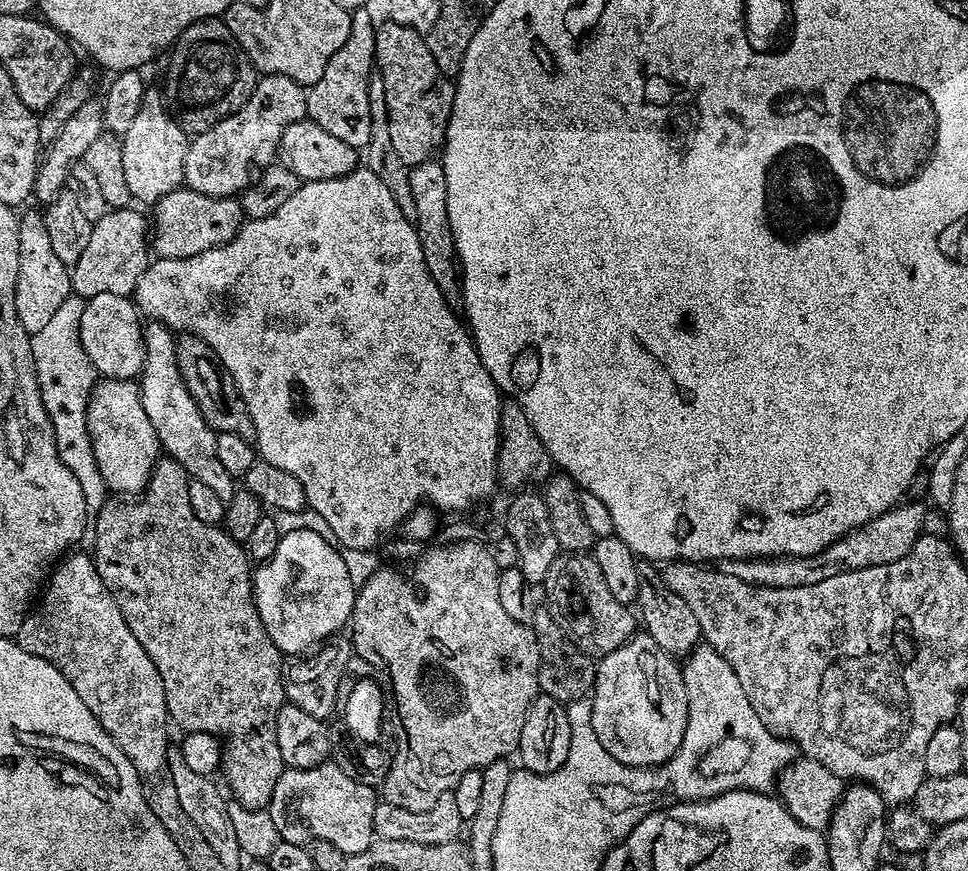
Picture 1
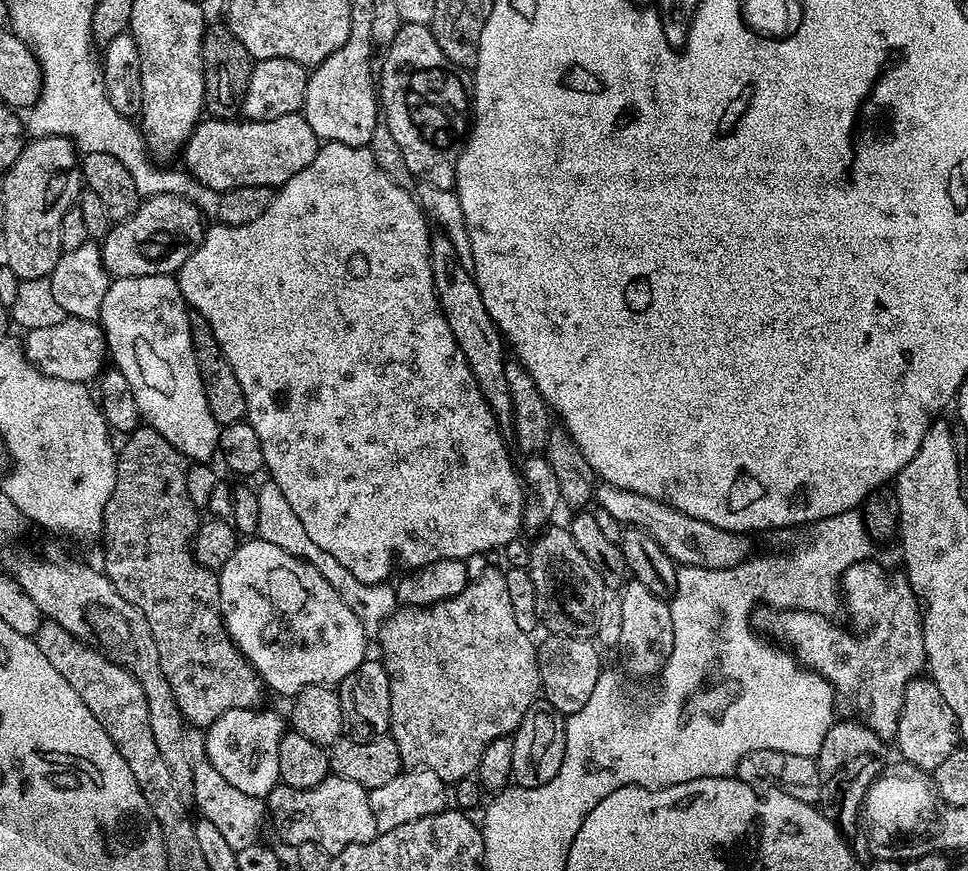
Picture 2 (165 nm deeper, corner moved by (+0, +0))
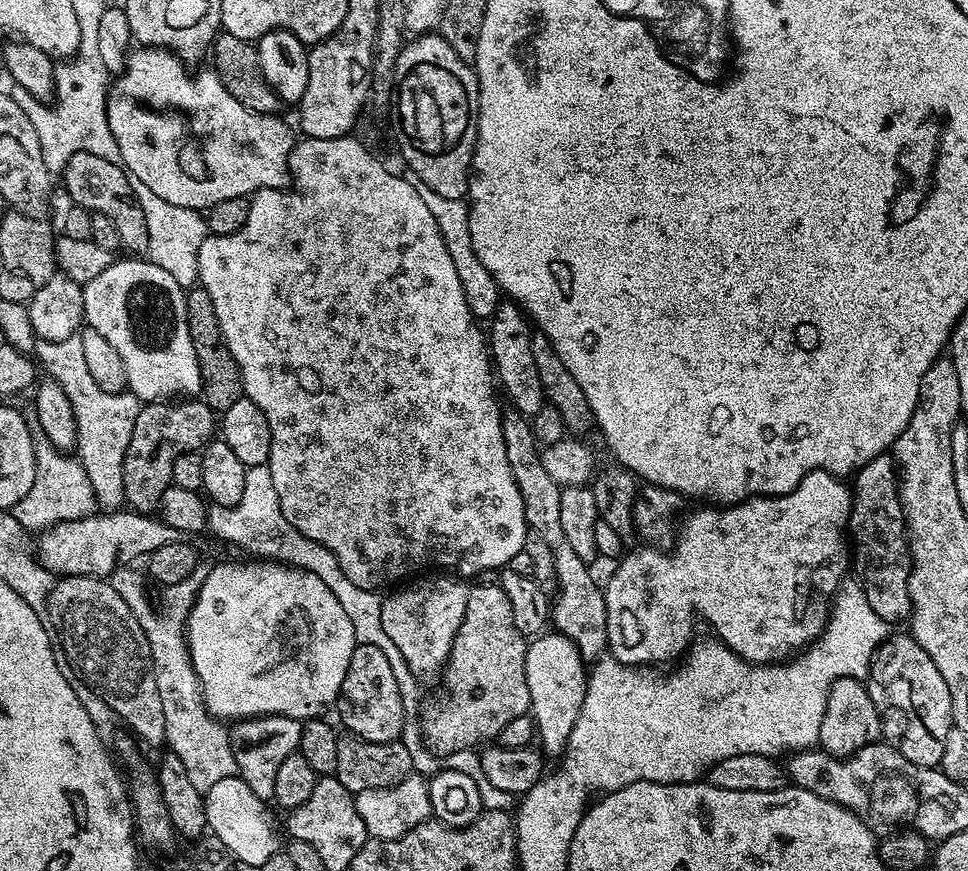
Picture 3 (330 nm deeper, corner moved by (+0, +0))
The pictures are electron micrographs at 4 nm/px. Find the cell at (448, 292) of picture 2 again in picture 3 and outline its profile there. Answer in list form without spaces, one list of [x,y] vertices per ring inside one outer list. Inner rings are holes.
[[[515,410],[505,411],[502,415],[502,442],[506,442],[506,462],[510,462],[510,474],[514,474],[518,494],[522,494],[522,510],[528,527],[542,538],[542,542],[546,542],[546,546],[550,546],[554,560],[556,596],[554,592],[550,604],[551,627],[569,639],[585,661],[595,662],[605,655],[608,648],[606,602],[601,585],[596,585],[592,577],[593,569],[584,564],[578,554],[574,554],[566,533],[562,531],[560,484],[554,482],[546,466],[542,466],[542,448],[536,443],[529,417]]]

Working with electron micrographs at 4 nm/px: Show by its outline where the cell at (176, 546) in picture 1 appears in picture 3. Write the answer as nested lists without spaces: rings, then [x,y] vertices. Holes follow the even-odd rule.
[[[184,398],[179,402],[148,402],[140,409],[134,422],[130,444],[126,447],[122,466],[122,481],[129,509],[151,513],[159,505],[163,492],[173,485],[174,458],[178,454],[195,452],[213,439],[218,428],[218,416],[200,398]]]

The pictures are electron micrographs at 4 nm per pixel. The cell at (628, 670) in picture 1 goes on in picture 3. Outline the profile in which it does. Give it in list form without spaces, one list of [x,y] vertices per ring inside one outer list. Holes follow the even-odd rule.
[[[822,469],[814,470],[798,482],[798,486],[785,496],[754,496],[751,500],[727,506],[696,506],[692,513],[684,520],[684,528],[679,529],[671,550],[661,550],[656,546],[644,546],[637,552],[632,552],[617,563],[608,585],[603,585],[604,601],[606,602],[606,626],[608,627],[608,648],[611,655],[617,658],[632,658],[628,656],[672,656],[676,651],[689,647],[692,636],[692,623],[696,620],[696,612],[708,612],[708,624],[713,628],[715,635],[723,640],[734,654],[752,664],[771,664],[784,662],[793,654],[809,647],[828,627],[828,618],[832,611],[834,597],[842,587],[840,579],[844,571],[850,568],[850,544],[846,539],[848,519],[852,513],[852,493],[849,485],[839,476],[831,476]]]

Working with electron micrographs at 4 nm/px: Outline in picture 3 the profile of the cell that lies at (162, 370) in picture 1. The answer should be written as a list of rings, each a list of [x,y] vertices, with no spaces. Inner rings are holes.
[[[147,258],[128,259],[132,260],[113,259],[112,264],[106,266],[106,270],[102,270],[102,274],[98,274],[98,278],[90,278],[90,282],[83,285],[84,320],[87,327],[98,330],[98,334],[102,334],[102,338],[106,338],[106,342],[110,342],[110,346],[114,346],[114,350],[118,350],[119,356],[122,357],[122,366],[126,366],[127,391],[132,392],[141,402],[164,402],[169,398],[199,397],[201,395],[200,371],[198,370],[198,358],[194,358],[194,342],[190,342],[190,326],[186,326],[185,289],[180,288],[178,282],[174,282],[174,278],[170,274],[166,274],[166,270],[162,270],[162,266],[154,266],[151,260]]]

